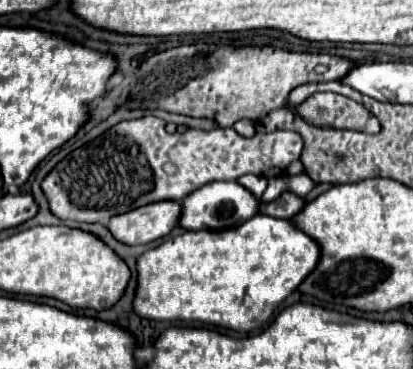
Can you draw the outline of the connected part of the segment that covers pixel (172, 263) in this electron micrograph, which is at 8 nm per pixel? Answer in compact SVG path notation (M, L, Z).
M256 214L244 224L228 230L184 232L138 258L134 310L142 318L152 320L200 320L236 332L252 332L270 322L274 310L316 270L320 256L320 244L304 234L292 220L280 220L266 214Z

